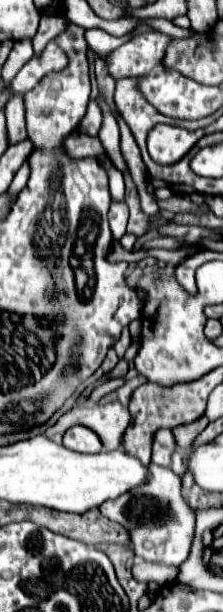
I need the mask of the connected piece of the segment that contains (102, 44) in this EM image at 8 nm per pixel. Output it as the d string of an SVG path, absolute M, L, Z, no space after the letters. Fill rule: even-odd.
M88 29L86 31L86 41L88 45L98 53L98 55L106 55L112 53L116 47L120 47L122 43L126 43L128 39L132 39L134 35L124 35L124 37L112 37L102 29Z

